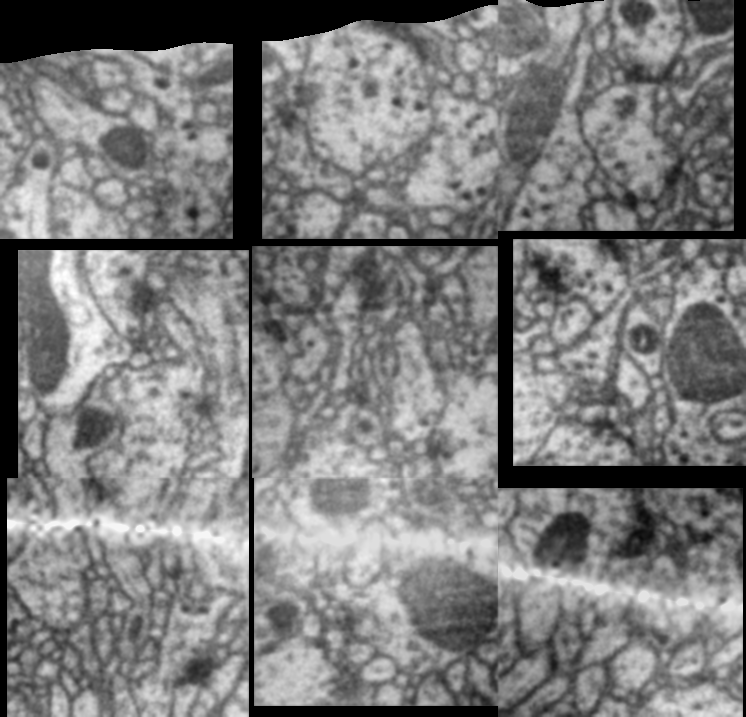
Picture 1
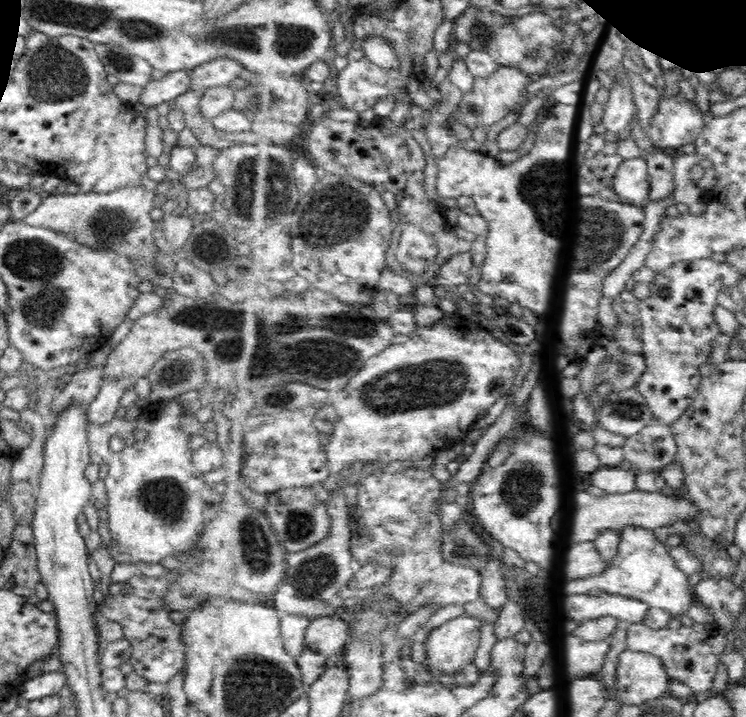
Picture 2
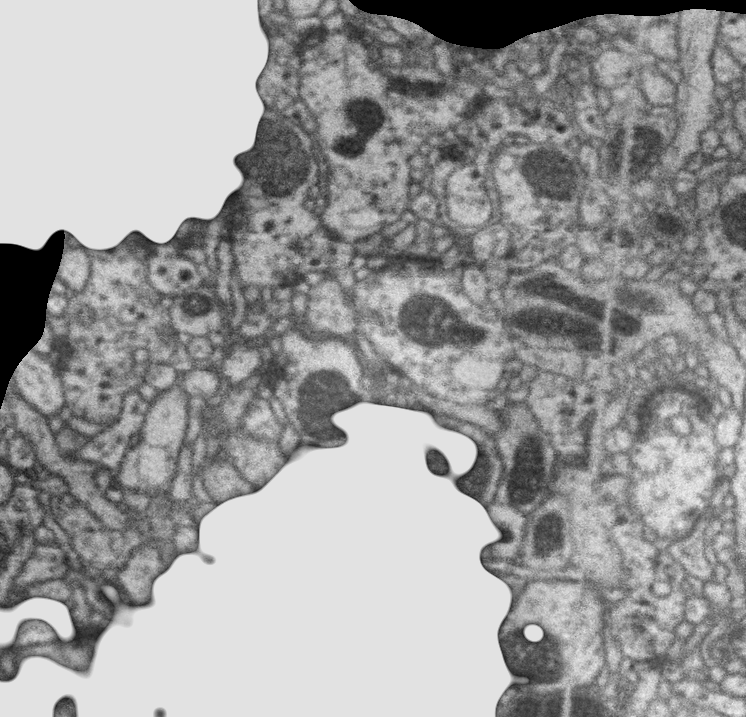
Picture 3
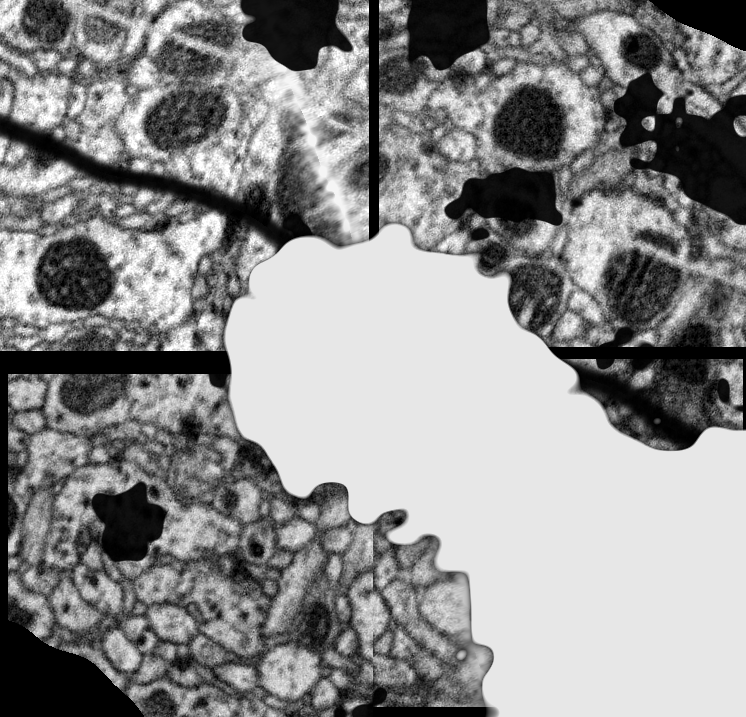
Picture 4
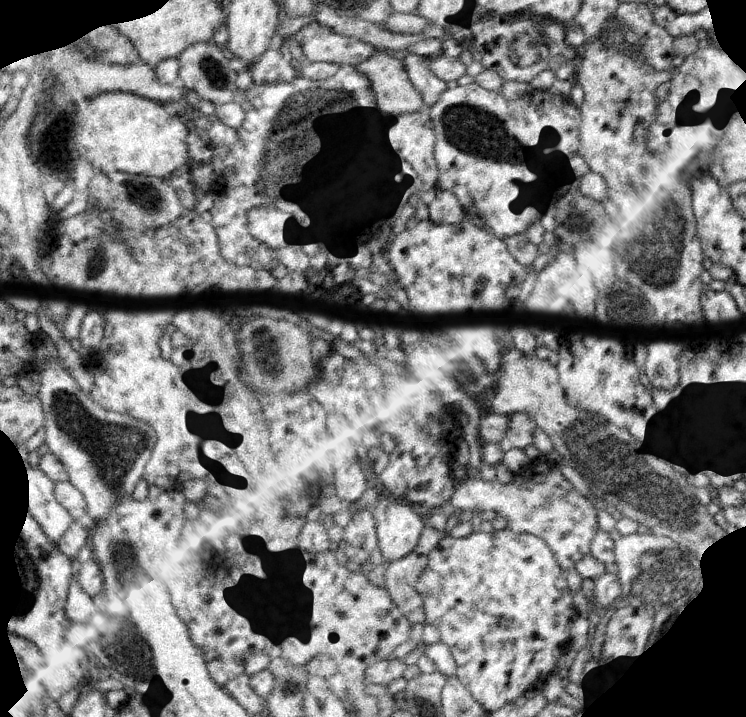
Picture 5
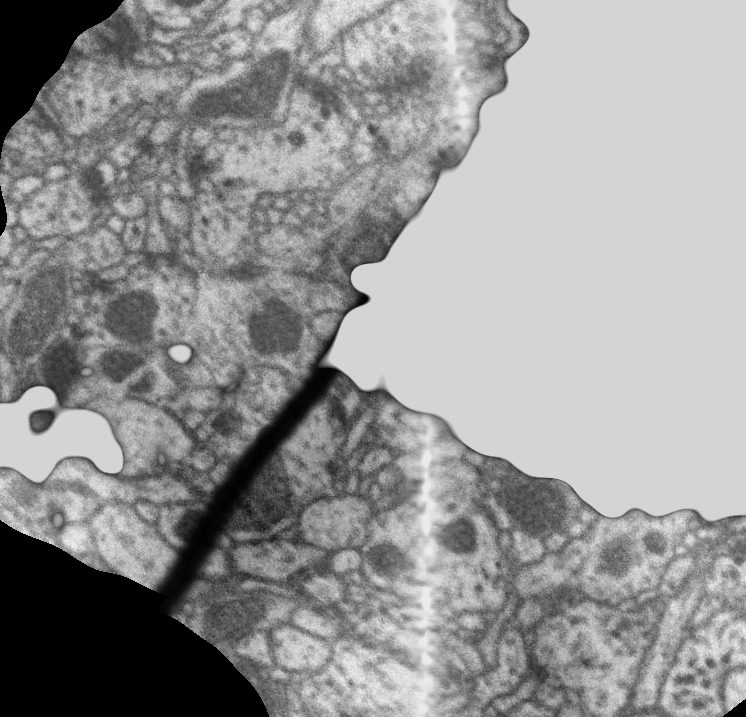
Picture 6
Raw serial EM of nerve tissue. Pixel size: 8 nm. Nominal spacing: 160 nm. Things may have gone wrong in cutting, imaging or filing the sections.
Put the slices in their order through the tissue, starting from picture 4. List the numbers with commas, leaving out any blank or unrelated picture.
4, 2, 3, 1, 5, 6

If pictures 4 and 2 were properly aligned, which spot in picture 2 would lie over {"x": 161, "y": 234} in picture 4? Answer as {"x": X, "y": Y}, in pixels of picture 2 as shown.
{"x": 494, "y": 252}

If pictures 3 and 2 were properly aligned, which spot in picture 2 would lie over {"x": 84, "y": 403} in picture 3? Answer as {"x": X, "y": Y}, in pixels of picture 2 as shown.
{"x": 721, "y": 525}

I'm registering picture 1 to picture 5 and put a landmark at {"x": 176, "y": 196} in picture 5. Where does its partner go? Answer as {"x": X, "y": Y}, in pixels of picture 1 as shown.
{"x": 298, "y": 626}

